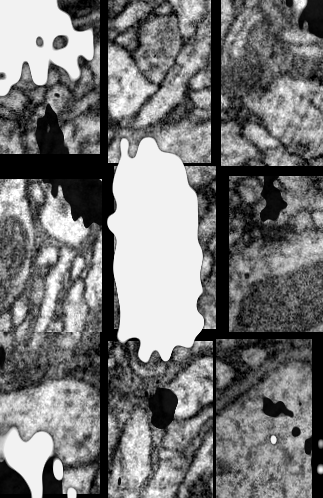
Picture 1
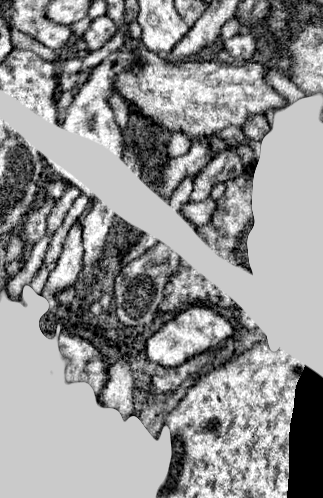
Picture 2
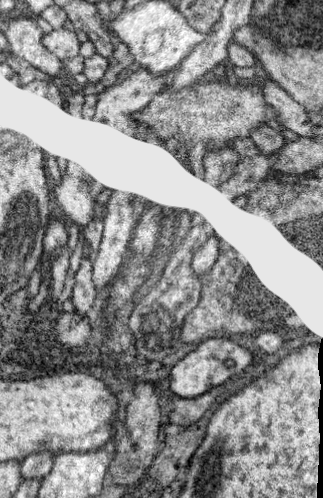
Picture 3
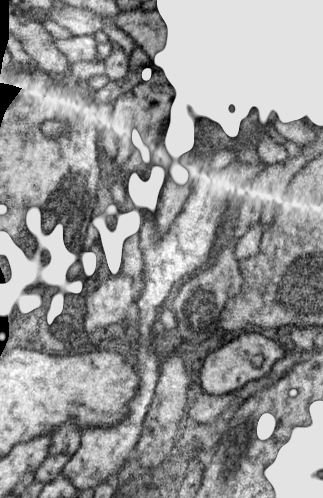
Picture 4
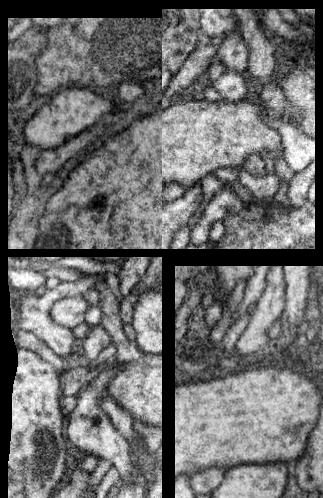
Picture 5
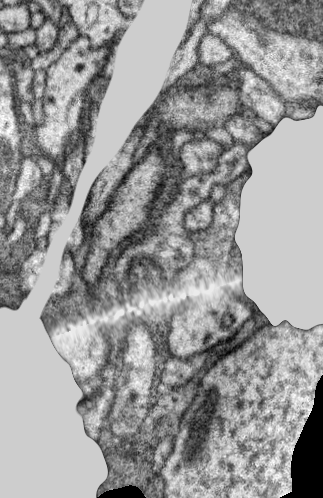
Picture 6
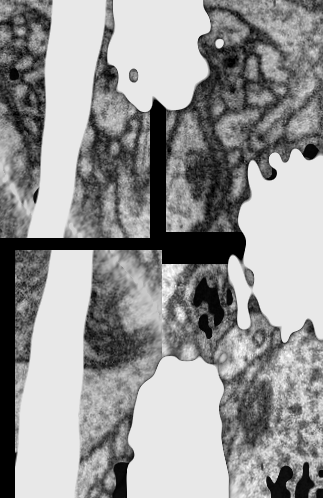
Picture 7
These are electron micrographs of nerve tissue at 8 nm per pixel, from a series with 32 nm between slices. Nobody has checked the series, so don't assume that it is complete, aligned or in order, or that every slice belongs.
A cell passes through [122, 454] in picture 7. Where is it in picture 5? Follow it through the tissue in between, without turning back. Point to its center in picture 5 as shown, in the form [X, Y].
[202, 484]

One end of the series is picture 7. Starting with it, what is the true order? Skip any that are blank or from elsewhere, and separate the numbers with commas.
7, 4, 6, 3, 1, 2, 5

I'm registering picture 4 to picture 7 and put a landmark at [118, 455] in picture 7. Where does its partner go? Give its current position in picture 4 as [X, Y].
[60, 447]

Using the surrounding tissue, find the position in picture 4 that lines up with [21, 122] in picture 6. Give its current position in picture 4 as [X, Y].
[101, 156]

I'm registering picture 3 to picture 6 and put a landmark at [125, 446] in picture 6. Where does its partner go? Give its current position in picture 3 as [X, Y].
[128, 492]

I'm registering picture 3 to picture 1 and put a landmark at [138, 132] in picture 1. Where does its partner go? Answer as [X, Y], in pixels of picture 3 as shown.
[179, 86]

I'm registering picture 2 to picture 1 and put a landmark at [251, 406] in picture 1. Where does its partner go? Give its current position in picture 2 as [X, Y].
[243, 368]

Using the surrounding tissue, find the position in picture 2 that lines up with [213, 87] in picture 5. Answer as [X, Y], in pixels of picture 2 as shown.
[224, 48]

